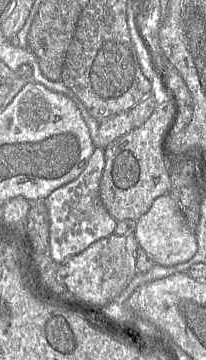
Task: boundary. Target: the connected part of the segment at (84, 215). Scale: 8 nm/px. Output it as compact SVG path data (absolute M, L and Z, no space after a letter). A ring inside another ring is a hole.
M95 148L86 168L73 181L54 190L45 200L50 220L49 246L51 258L62 264L81 253L95 241L114 233L117 221L100 198L100 182L105 167L105 153Z

